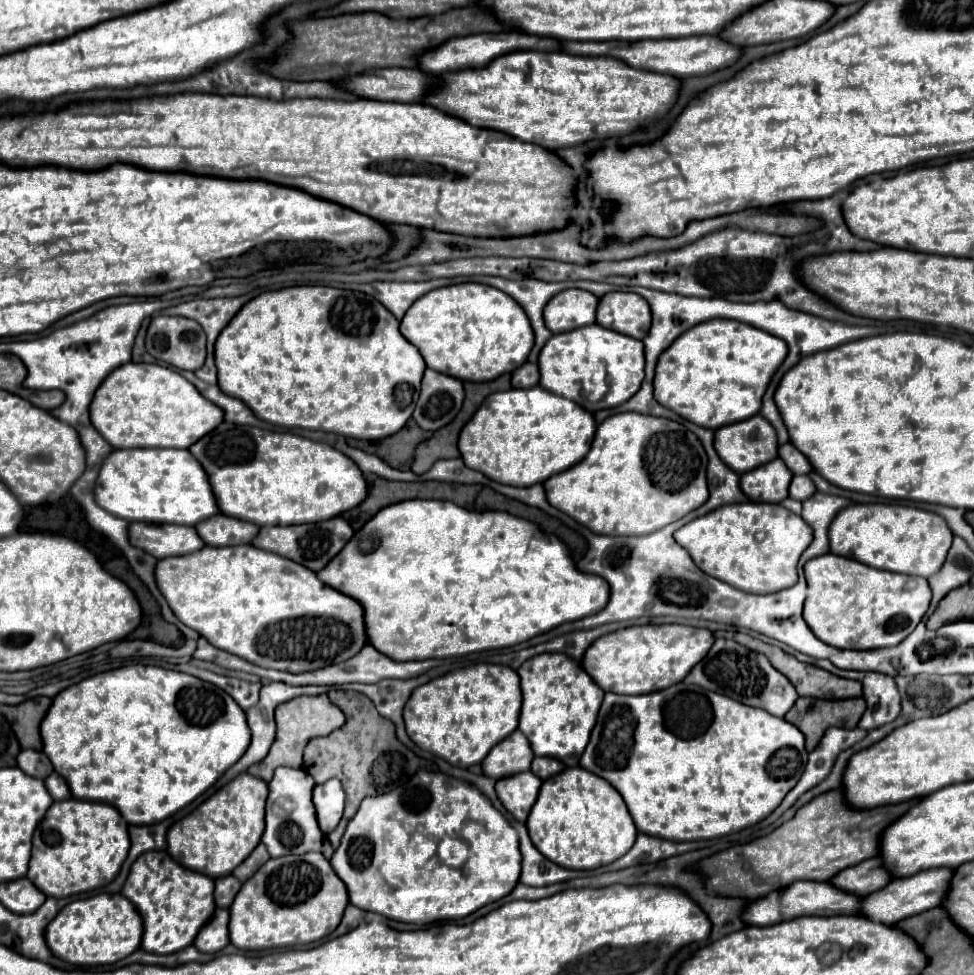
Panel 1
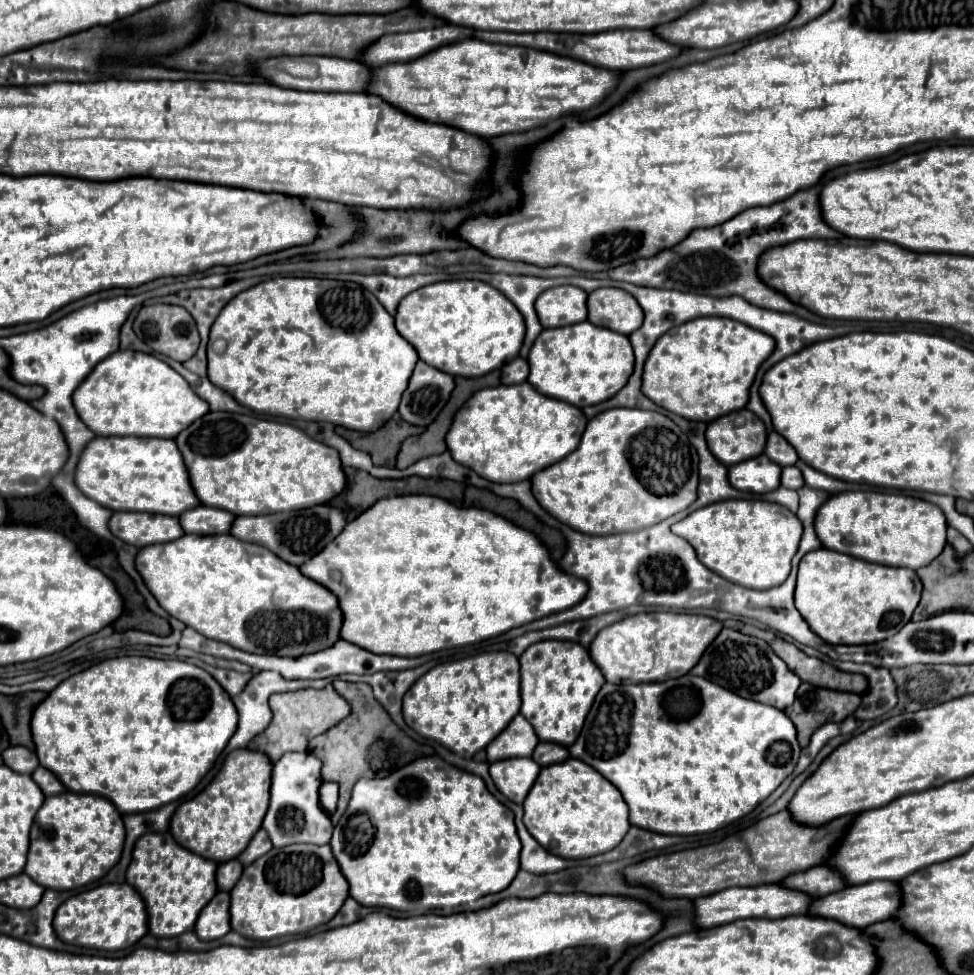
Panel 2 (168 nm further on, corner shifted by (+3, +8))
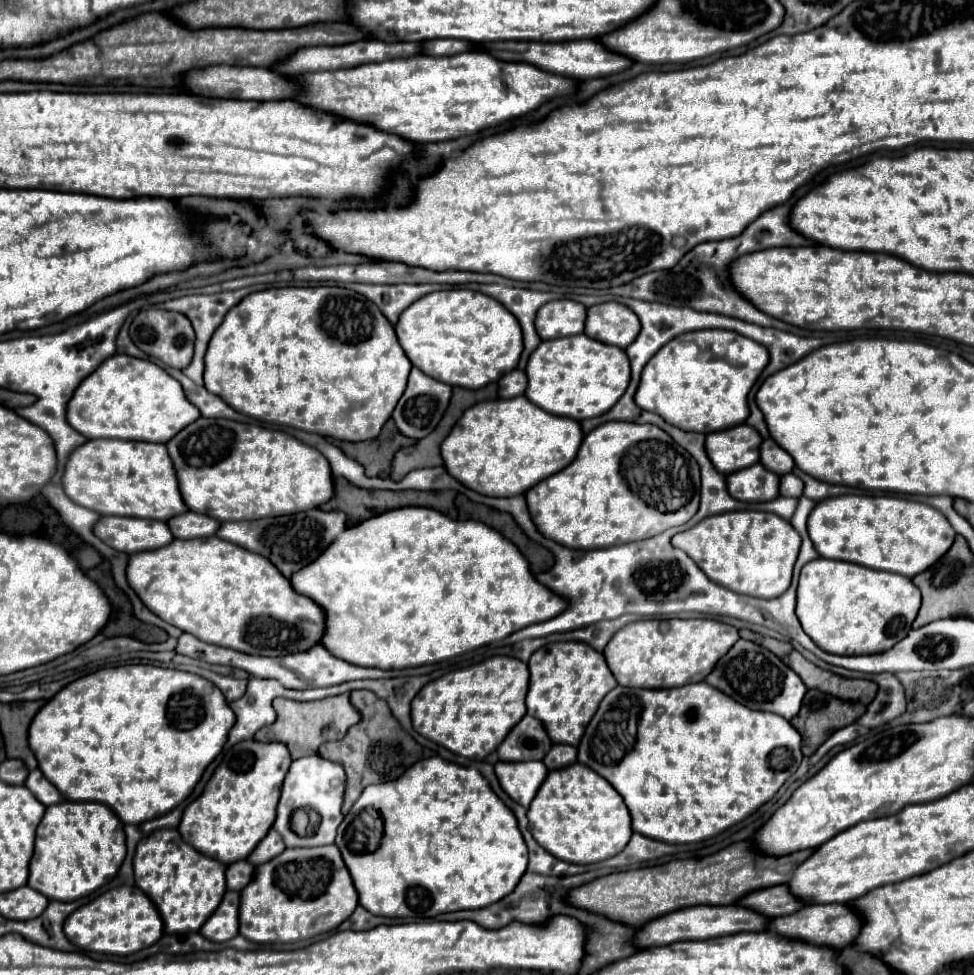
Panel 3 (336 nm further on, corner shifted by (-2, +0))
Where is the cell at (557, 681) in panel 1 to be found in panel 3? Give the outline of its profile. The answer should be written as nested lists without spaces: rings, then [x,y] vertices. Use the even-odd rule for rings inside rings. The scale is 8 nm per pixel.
[[[553,642],[539,648],[529,658],[529,692],[527,714],[541,720],[553,742],[569,742],[577,746],[589,720],[599,708],[603,696],[617,686],[603,654],[583,642]]]

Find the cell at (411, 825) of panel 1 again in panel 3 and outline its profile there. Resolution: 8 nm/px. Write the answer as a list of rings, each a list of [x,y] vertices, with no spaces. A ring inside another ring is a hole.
[[[439,756],[425,758],[421,762],[415,762],[405,774],[393,782],[385,784],[373,784],[367,786],[361,794],[361,798],[353,804],[349,814],[343,818],[339,830],[337,830],[337,840],[335,844],[341,850],[341,856],[345,858],[347,870],[355,882],[355,888],[359,892],[359,904],[369,910],[371,914],[379,916],[407,916],[407,918],[433,918],[443,912],[455,912],[455,910],[473,910],[473,908],[485,908],[503,896],[507,896],[513,886],[521,880],[521,874],[527,870],[527,846],[525,840],[517,828],[517,818],[515,814],[497,798],[497,794],[489,788],[487,780],[475,770],[475,768],[463,768],[453,762],[447,762]]]

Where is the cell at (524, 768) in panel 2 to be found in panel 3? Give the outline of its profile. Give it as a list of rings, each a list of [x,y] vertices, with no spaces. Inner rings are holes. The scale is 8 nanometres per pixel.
[[[497,762],[495,774],[507,796],[527,808],[545,780],[547,768],[543,762]]]

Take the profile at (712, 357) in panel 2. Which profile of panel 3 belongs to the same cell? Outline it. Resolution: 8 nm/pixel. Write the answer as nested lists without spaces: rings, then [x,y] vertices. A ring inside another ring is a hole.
[[[697,330],[687,332],[671,342],[667,342],[645,366],[641,374],[641,384],[635,394],[637,406],[643,410],[655,412],[661,418],[665,418],[669,424],[691,430],[691,432],[717,432],[727,430],[729,426],[743,424],[749,416],[747,406],[747,394],[753,388],[755,380],[763,372],[763,368],[769,364],[769,352],[759,342],[753,342],[751,338],[745,338],[737,332],[729,330]]]

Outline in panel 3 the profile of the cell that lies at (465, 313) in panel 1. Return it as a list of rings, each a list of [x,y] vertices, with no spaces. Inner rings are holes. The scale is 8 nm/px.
[[[441,290],[419,298],[401,314],[395,332],[413,366],[439,382],[471,390],[515,370],[523,350],[517,318],[495,298],[473,290]]]

